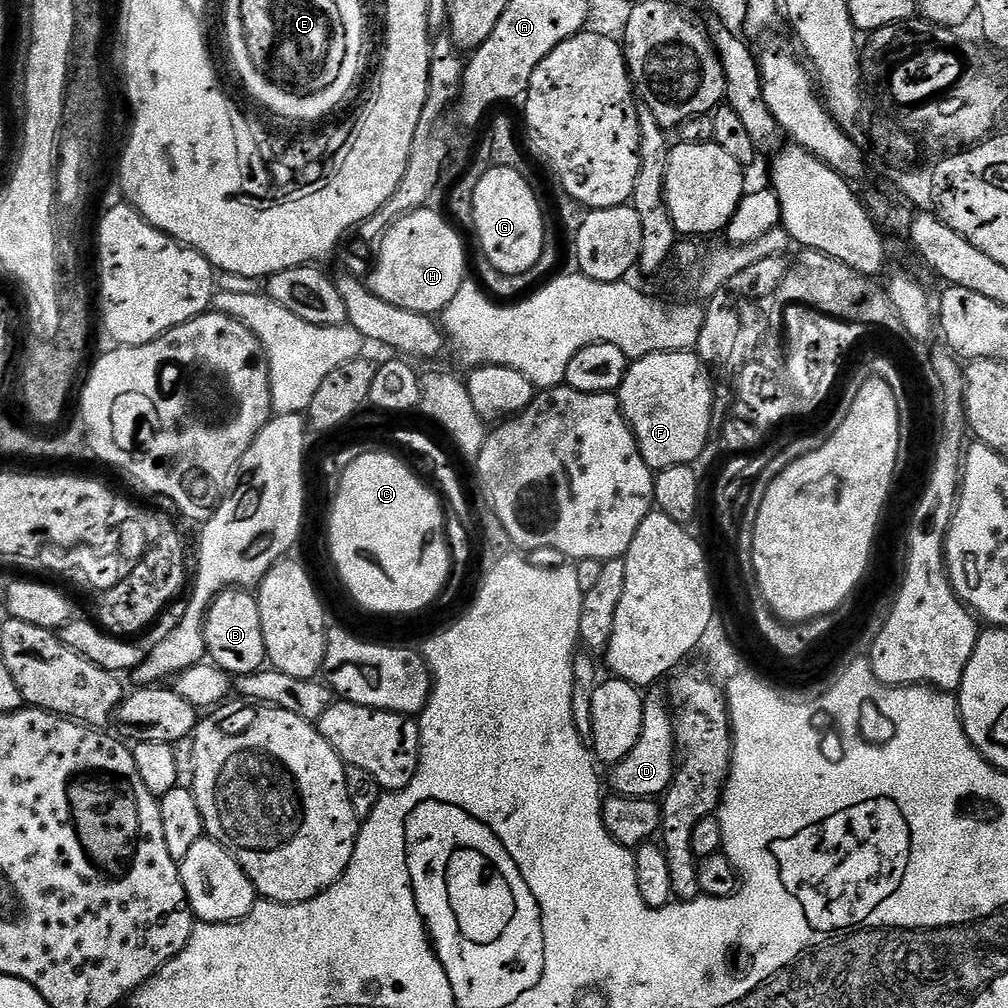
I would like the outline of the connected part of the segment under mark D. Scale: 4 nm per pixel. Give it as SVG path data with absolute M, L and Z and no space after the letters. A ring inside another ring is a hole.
M660 690L649 691L644 696L642 738L638 738L634 750L630 750L630 754L626 754L626 758L622 758L622 762L611 765L611 791L617 796L660 798L672 784L672 775L676 773L678 763L674 716L666 703L665 693L656 691Z

